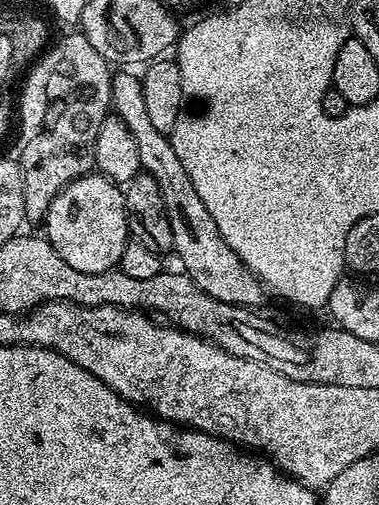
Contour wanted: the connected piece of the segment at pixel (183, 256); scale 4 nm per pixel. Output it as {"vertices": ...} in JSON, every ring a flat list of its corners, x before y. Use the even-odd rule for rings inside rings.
{"vertices":[[119,71,112,76,111,109,114,116,121,118,125,127,129,127,133,139,137,139,137,152,141,154,142,172,153,175,153,179,157,179,157,187,161,187,161,199,165,199,165,211,169,211,169,227,173,227,173,253,174,256,179,256,179,261,183,264,180,265,182,272,186,273,189,279,193,279,193,283,197,283,197,287,201,287,205,295,213,295,213,299,221,299,223,303,234,305,259,307,263,301,263,293,265,294,263,282,249,272,233,251,233,247,229,247,229,243,221,239,221,231,217,231,217,219,209,215,209,207,205,207,197,191,193,191,193,179,189,179,185,167,181,167,181,159,177,159,177,151,173,151,170,136,159,133,157,128,153,127,152,120,148,116,148,108,145,107,142,80,138,76,135,78,131,73,134,72]]}

